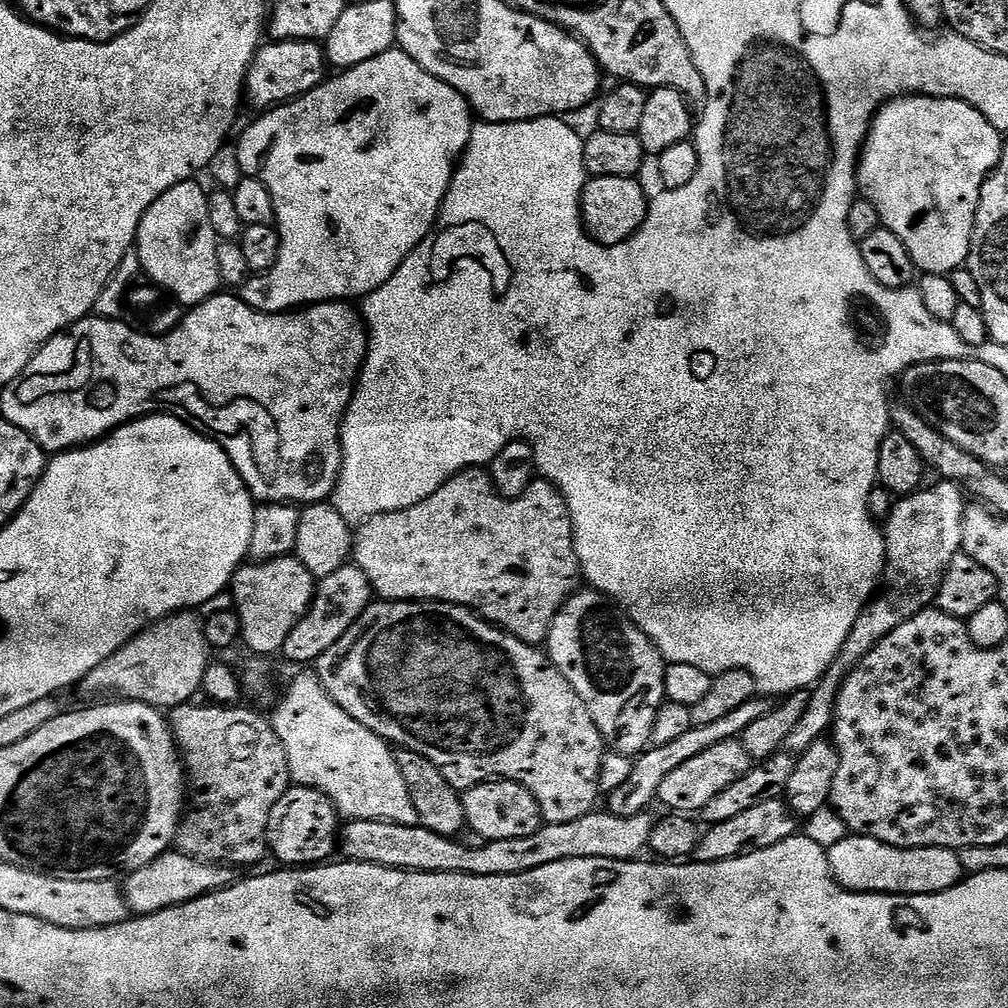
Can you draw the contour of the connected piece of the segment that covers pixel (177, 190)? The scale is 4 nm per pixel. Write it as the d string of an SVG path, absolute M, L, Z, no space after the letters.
M187 180L157 198L138 226L134 245L143 275L173 292L175 303L183 306L201 304L222 288L216 257L218 237L210 226L209 193L196 183L200 182Z

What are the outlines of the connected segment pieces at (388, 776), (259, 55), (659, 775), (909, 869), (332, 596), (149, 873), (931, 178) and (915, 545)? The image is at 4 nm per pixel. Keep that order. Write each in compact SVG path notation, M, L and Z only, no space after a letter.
M308 670L301 672L304 672L301 676L293 678L288 693L281 698L280 705L276 708L276 713L270 716L271 726L286 750L293 781L299 787L316 788L329 796L337 813L348 820L385 820L391 824L417 827L420 822L418 810L414 810L410 790L406 790L402 770L398 770L398 762L388 741L366 730L362 722L354 722L354 718L350 718L350 714L346 714L342 706L334 703L330 694L326 694L315 674Z
M272 40L261 43L248 67L248 76L244 79L246 100L256 110L271 110L289 100L297 100L307 92L313 92L326 79L326 57L323 47L314 40Z
M757 698L746 702L743 706L738 706L738 710L733 710L729 716L721 718L719 722L713 722L706 726L692 726L685 735L678 737L675 742L670 742L670 746L652 746L640 753L638 759L633 763L630 778L624 785L618 786L618 790L607 793L607 811L613 812L615 816L633 816L639 812L648 812L651 804L658 797L658 786L666 779L666 774L670 770L678 770L678 766L683 766L690 762L690 758L702 754L705 750L710 750L710 746L718 746L718 742L726 742L739 738L746 730L746 726L753 724L757 718L762 718L766 714L770 704L767 699Z
M848 834L827 849L832 879L850 892L886 892L890 896L921 896L950 890L965 879L959 851L951 848L895 848L869 836Z
M355 563L343 564L341 568L334 570L334 574L319 577L312 604L298 626L294 626L294 630L290 630L287 635L282 656L292 664L315 665L317 658L326 654L326 650L330 650L330 646L334 646L334 642L338 642L338 638L342 638L342 634L346 634L346 630L354 626L354 622L373 602L370 578L366 578L366 574Z
M169 850L137 872L127 873L122 887L129 909L136 916L149 916L179 904L196 900L233 883L233 869L222 864L207 864L179 850Z
M905 94L880 107L856 166L861 197L878 206L880 223L898 234L921 273L951 274L968 262L980 188L1006 147L1002 133L955 95Z
M945 479L936 483L940 484L929 483L918 492L899 497L891 505L891 511L882 524L886 562L880 587L868 601L862 614L858 614L858 619L854 621L850 634L846 634L846 642L842 642L842 650L838 650L834 662L830 662L830 666L811 689L810 706L790 733L787 751L799 754L814 746L814 742L825 739L832 727L838 694L854 666L858 666L858 662L862 662L862 658L866 658L866 654L870 654L870 650L874 650L874 646L878 646L878 642L882 642L882 638L886 638L890 630L898 630L902 622L933 607L950 562L961 555L964 546L962 522L966 507L966 492L961 485Z

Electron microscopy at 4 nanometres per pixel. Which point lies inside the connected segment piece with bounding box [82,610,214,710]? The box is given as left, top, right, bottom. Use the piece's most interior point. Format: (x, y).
(162, 666)

